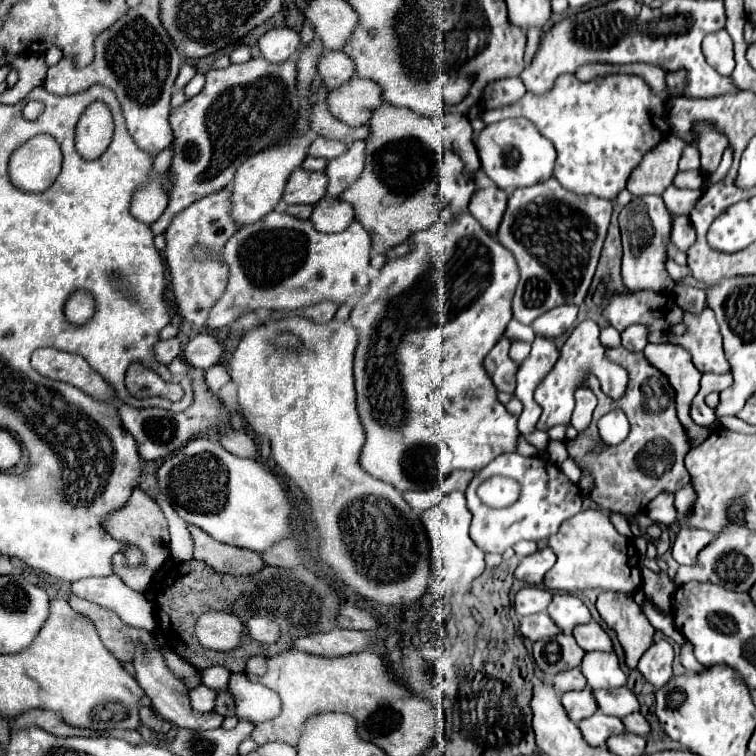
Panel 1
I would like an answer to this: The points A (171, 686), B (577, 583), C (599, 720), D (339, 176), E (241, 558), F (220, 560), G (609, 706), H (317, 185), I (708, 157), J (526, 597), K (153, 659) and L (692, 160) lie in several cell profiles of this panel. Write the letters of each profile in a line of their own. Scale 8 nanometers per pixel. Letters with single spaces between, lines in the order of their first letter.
A K
B
C
D
E F
G
H
I
J
L

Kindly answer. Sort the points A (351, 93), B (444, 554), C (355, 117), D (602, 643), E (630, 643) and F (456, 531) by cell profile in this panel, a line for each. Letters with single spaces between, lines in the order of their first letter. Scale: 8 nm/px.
A C
B F
D
E

